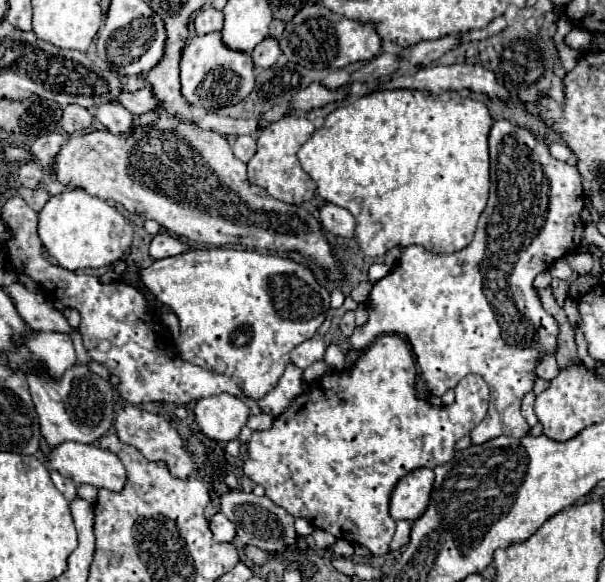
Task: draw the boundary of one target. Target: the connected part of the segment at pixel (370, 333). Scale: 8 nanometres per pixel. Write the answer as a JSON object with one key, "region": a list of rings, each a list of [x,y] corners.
{"region":[[[505,119],[493,123],[489,133],[489,151],[491,193],[487,207],[479,217],[473,241],[451,255],[431,253],[419,245],[405,247],[397,267],[371,289],[367,301],[369,321],[351,335],[351,345],[357,351],[367,349],[369,343],[383,333],[403,335],[413,345],[421,375],[435,397],[441,397],[469,373],[481,375],[491,389],[491,403],[483,423],[471,431],[473,445],[501,435],[525,437],[529,433],[529,425],[521,415],[521,399],[533,389],[539,357],[557,351],[559,333],[555,319],[545,313],[541,305],[533,279],[547,271],[559,257],[575,251],[581,245],[585,229],[581,221],[585,193],[579,181],[579,171],[573,165],[553,159],[543,141],[539,141],[531,131]]]}

